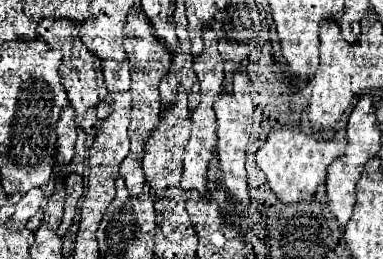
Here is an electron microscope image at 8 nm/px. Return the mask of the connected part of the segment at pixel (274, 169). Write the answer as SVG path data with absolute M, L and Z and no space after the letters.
M280 128L268 134L266 144L256 152L256 164L266 174L266 180L274 194L278 196L278 200L290 206L304 198L314 196L320 182L324 182L326 178L326 168L344 154L344 146L346 146L344 138L324 140L308 136L298 128Z

